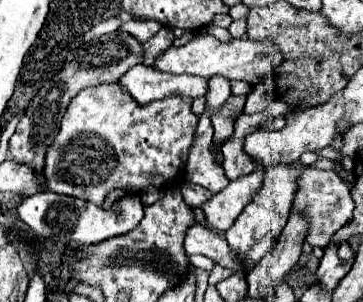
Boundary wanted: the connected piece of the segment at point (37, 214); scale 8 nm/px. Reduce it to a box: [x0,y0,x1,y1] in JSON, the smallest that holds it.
[18,191,144,245]

